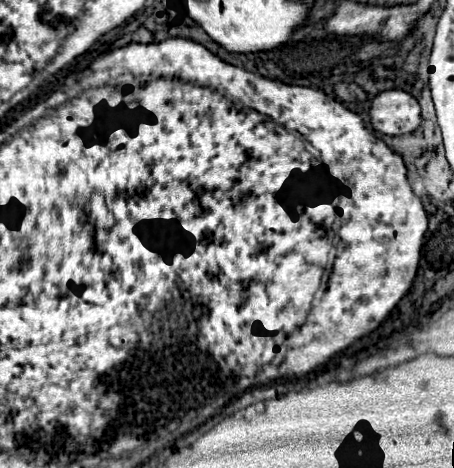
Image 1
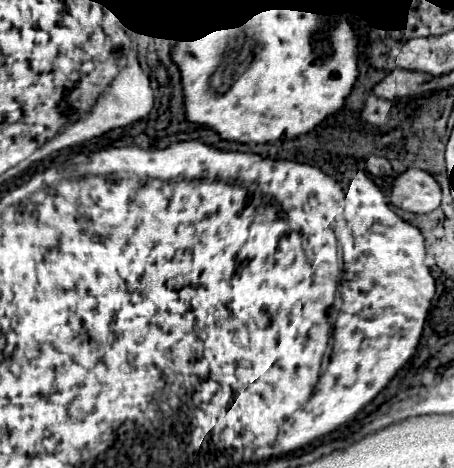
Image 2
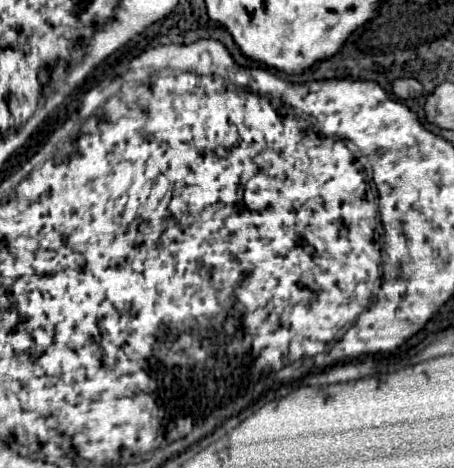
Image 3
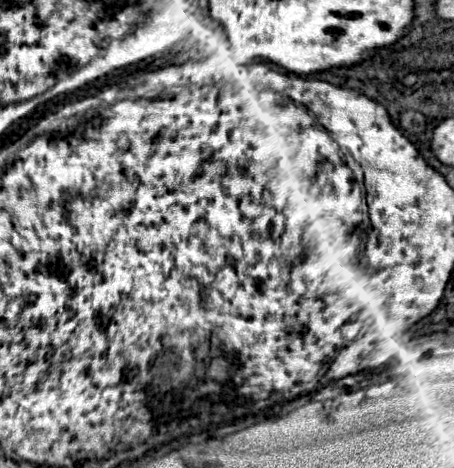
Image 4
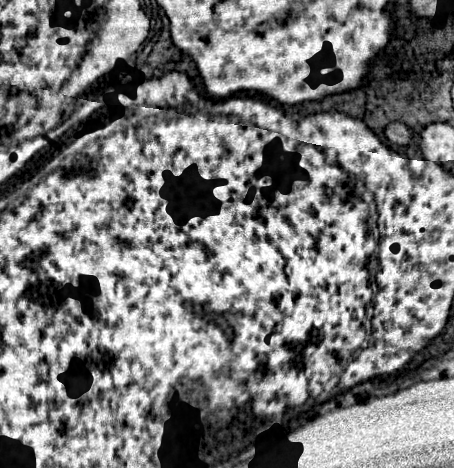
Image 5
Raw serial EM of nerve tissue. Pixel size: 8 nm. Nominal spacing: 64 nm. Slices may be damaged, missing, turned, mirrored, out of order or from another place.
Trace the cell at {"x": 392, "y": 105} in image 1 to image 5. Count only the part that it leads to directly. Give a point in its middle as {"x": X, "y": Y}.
{"x": 440, "y": 145}

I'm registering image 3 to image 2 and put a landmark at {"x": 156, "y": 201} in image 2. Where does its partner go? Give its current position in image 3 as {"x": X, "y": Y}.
{"x": 194, "y": 96}

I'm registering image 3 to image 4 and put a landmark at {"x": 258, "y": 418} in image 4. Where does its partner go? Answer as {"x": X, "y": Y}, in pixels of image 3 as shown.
{"x": 266, "y": 398}

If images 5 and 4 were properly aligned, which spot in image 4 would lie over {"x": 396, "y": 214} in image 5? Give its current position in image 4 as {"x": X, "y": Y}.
{"x": 382, "y": 194}

